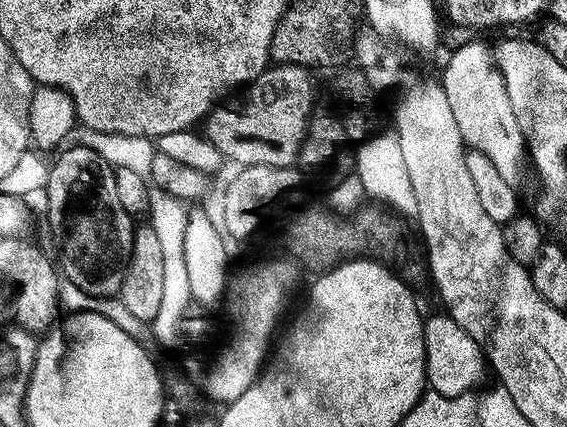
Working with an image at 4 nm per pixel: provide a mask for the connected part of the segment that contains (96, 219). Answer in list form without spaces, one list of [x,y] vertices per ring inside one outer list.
[[[81,144],[69,146],[55,162],[49,163],[50,175],[44,191],[46,218],[61,245],[58,266],[61,275],[82,292],[94,297],[115,296],[122,289],[136,222],[116,192],[115,168],[92,148]]]

